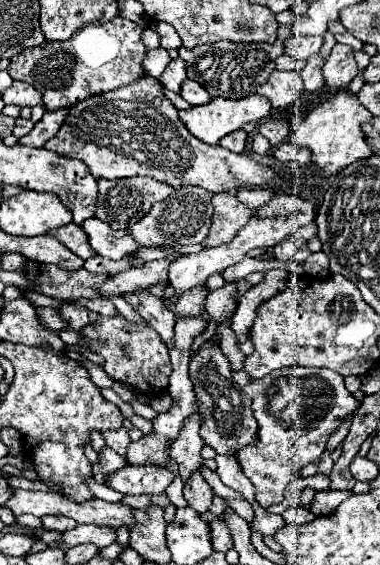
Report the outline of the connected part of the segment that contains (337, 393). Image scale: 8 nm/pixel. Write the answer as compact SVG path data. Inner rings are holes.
M285 367L263 379L253 379L243 391L253 399L259 437L255 445L239 451L237 461L255 487L257 503L267 509L283 501L287 485L307 463L321 459L329 435L341 425L345 415L359 407L359 401L345 389L339 373L317 367Z

